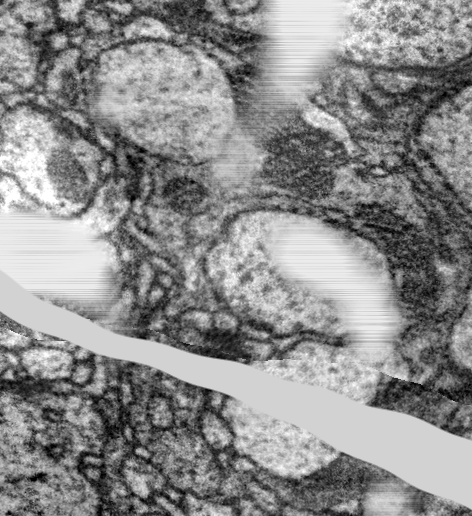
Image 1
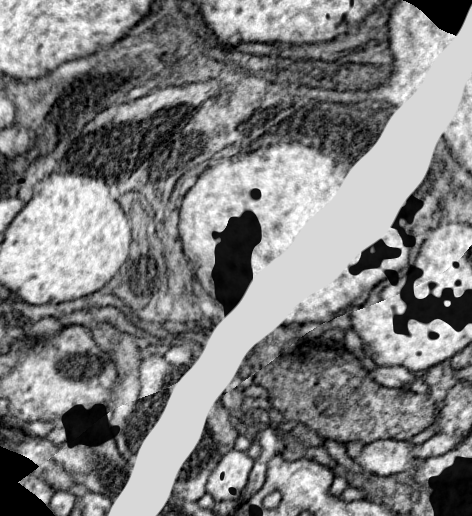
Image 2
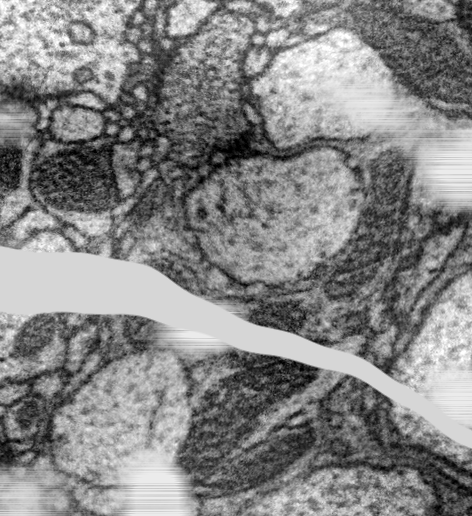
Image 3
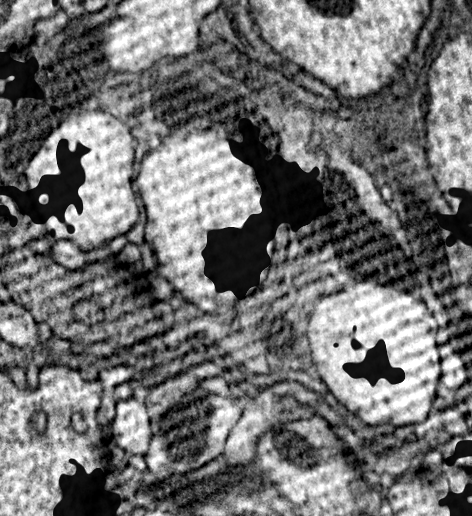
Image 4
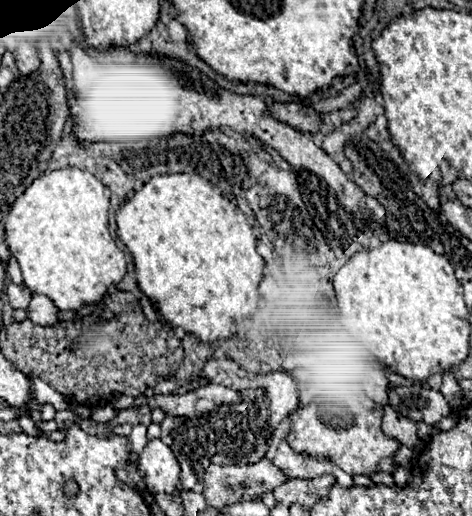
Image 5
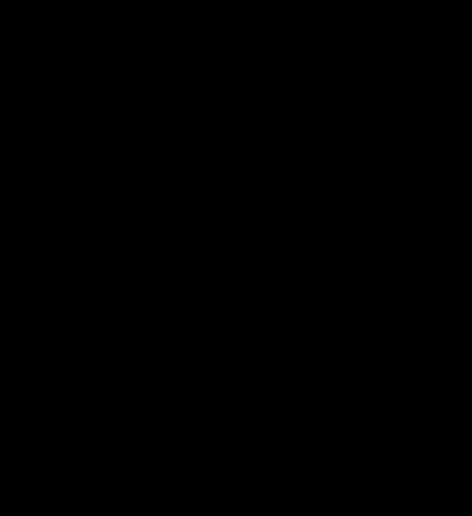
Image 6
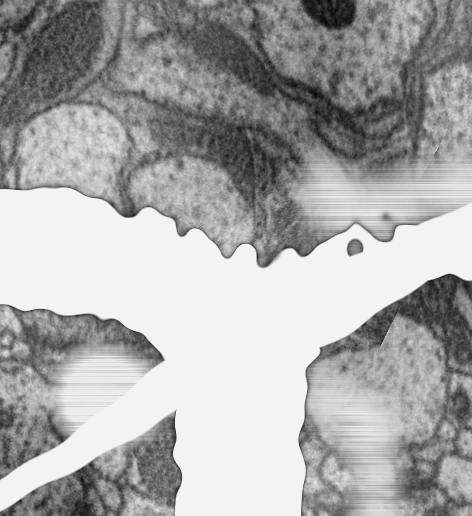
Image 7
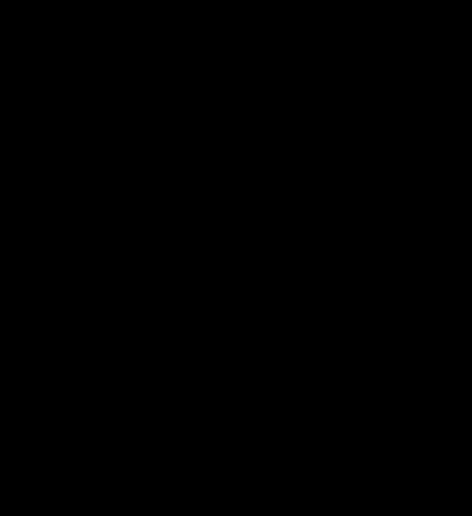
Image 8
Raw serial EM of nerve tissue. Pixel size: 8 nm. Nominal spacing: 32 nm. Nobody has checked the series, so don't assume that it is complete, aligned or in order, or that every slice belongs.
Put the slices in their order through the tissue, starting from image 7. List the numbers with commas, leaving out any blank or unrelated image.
7, 5, 3, 2, 4, 1

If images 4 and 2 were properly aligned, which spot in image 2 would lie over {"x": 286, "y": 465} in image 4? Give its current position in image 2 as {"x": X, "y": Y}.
{"x": 77, "y": 384}

